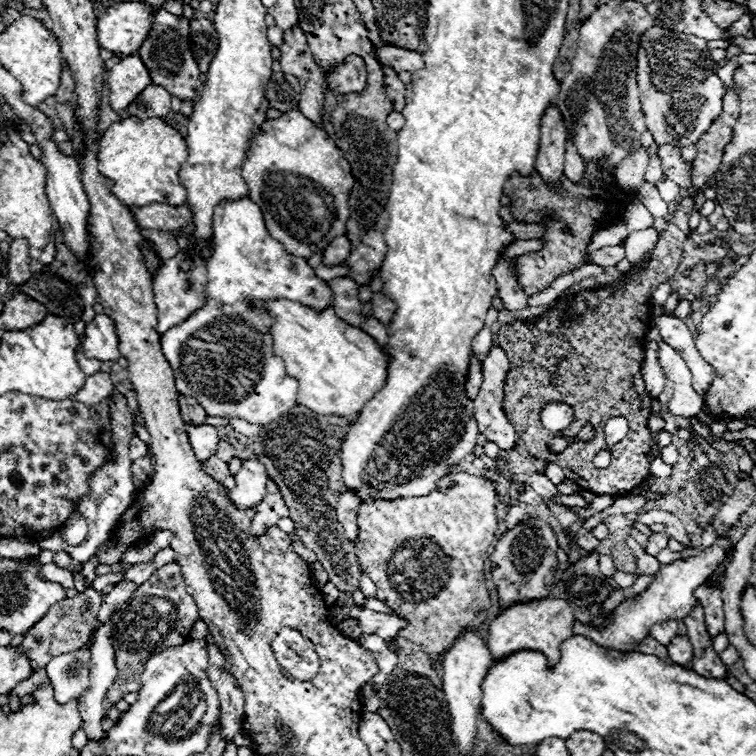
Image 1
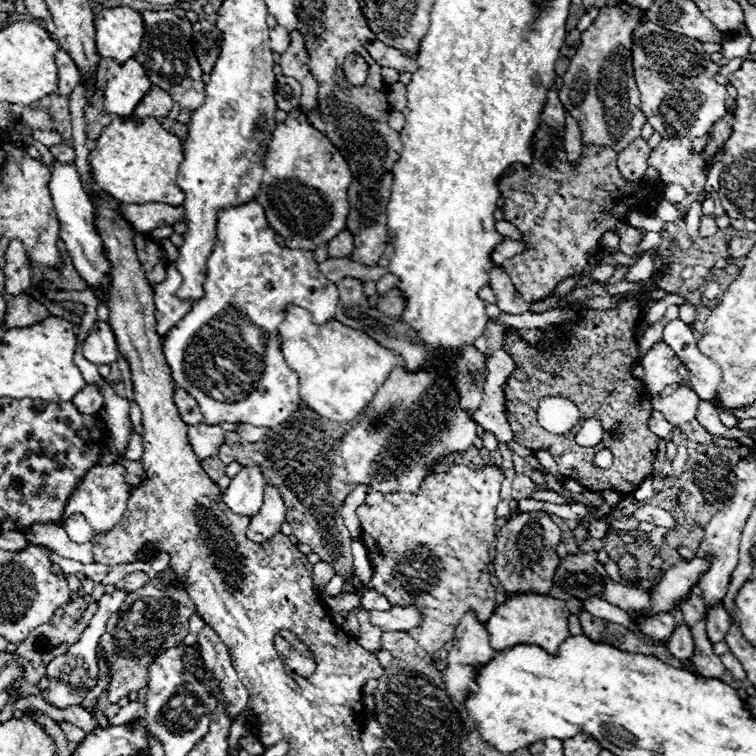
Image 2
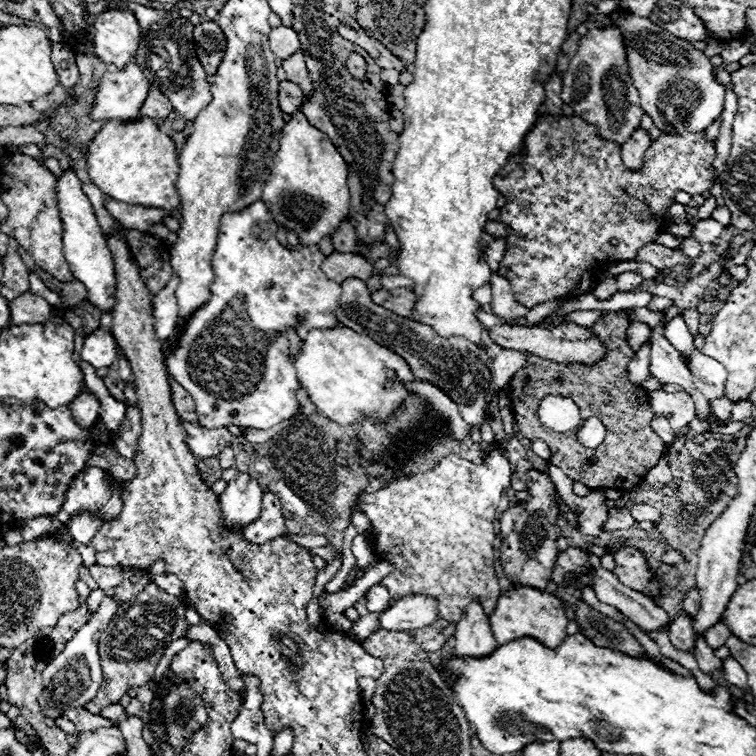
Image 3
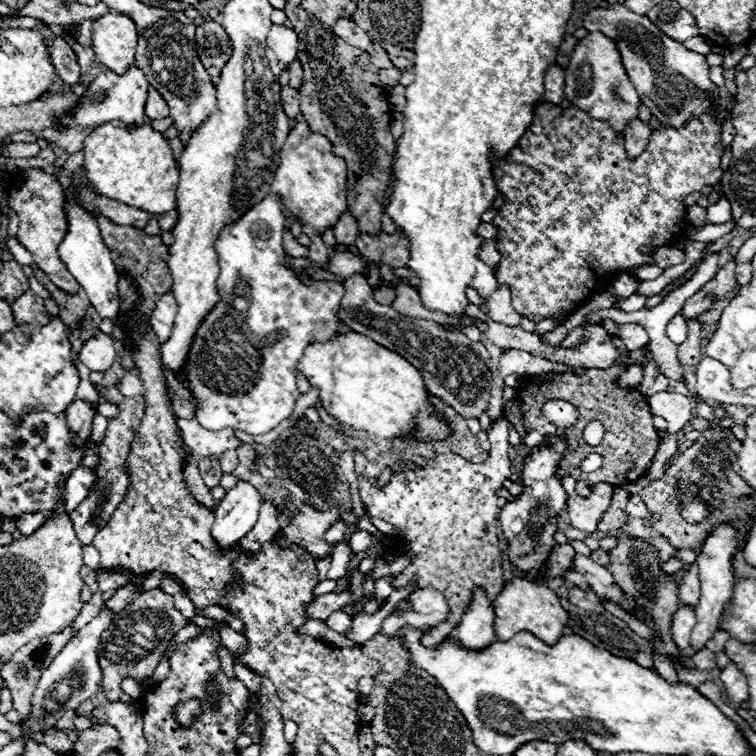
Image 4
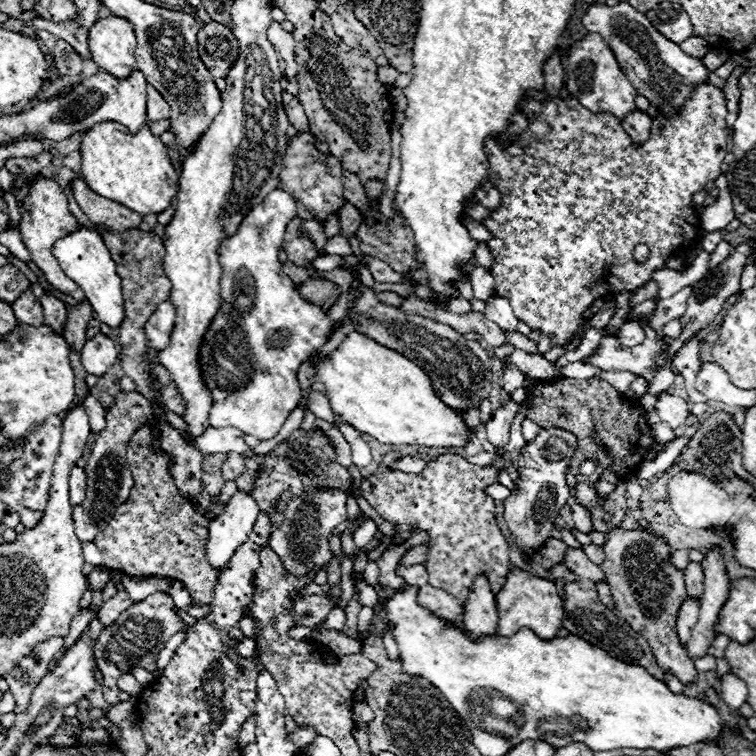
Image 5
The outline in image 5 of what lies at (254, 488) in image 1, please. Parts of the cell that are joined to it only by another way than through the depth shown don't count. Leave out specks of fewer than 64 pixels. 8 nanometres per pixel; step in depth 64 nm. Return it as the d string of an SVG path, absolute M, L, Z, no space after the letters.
M236 492L226 502L222 514L214 516L208 538L208 560L214 568L224 568L236 548L246 542L258 518L258 504L252 494Z

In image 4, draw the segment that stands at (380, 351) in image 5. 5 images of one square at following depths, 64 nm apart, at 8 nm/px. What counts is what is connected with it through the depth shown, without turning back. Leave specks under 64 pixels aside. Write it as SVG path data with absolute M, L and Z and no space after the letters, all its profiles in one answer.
M350 330L346 334L334 334L330 340L322 344L310 344L304 356L300 358L296 370L308 378L310 386L318 388L318 400L322 408L330 416L334 416L342 426L370 430L380 438L394 438L398 434L406 434L408 430L418 430L424 438L434 438L434 440L442 440L448 434L446 420L430 416L430 412L434 410L428 404L428 392L420 372L414 366L410 366L410 362L404 360L400 354L386 350L372 338L364 338L358 332Z

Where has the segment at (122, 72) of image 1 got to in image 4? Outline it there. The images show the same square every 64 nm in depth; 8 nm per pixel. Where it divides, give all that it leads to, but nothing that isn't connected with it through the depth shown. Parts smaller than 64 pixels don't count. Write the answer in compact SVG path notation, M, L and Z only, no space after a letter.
M130 66L126 74L114 74L112 70L100 72L88 86L88 92L84 96L84 102L80 102L78 110L74 112L74 118L70 124L78 126L100 126L104 122L122 120L124 124L142 124L144 122L144 104L148 96L148 80L142 74L138 66Z

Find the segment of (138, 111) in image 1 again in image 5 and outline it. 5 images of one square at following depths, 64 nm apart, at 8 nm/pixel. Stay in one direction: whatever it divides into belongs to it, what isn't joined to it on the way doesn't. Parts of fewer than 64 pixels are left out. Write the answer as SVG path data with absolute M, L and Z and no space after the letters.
M148 86L146 114L148 114L148 120L166 120L166 118L170 118L170 106L166 104L162 94L154 86Z

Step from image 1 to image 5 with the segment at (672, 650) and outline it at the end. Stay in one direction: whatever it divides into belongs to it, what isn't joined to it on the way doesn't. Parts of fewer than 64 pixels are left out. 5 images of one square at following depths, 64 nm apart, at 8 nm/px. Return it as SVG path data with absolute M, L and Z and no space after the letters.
M698 598L686 600L684 606L678 612L678 618L676 618L676 634L678 634L680 642L682 642L682 646L686 646L686 642L690 640L690 632L692 632L694 624L698 622L698 612L700 612Z

